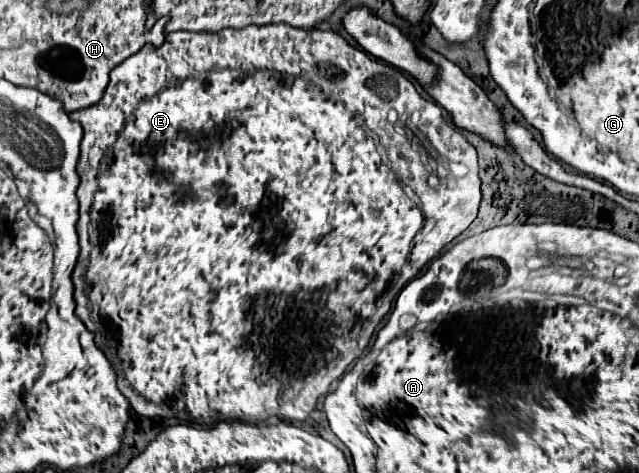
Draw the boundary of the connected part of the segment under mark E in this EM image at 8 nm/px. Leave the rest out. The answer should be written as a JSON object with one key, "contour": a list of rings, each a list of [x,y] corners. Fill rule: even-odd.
{"contour":[[[250,25],[250,27],[246,27],[246,29],[224,29],[224,31],[218,31],[218,33],[192,33],[192,31],[176,31],[176,33],[170,33],[170,35],[168,35],[168,37],[166,37],[166,41],[164,41],[164,45],[162,45],[162,47],[158,47],[158,49],[156,49],[156,47],[150,47],[150,45],[146,45],[146,47],[142,47],[142,49],[140,49],[140,51],[138,51],[138,53],[136,53],[136,55],[132,55],[132,57],[128,57],[128,59],[126,59],[126,61],[124,61],[124,63],[122,63],[122,65],[118,65],[118,69],[114,69],[114,73],[110,73],[110,83],[108,83],[108,87],[106,87],[106,93],[104,93],[104,97],[102,97],[102,101],[98,101],[98,103],[96,103],[96,105],[92,105],[92,107],[86,107],[86,109],[80,109],[80,111],[74,111],[74,113],[70,113],[70,119],[74,119],[74,121],[78,121],[78,123],[80,123],[80,125],[82,125],[82,127],[84,127],[84,139],[82,139],[82,151],[80,151],[80,161],[78,161],[78,173],[80,173],[80,177],[82,177],[82,179],[84,179],[84,181],[82,181],[82,183],[80,183],[80,187],[78,187],[78,188],[77,188],[77,191],[76,191],[76,196],[77,196],[77,198],[78,198],[78,201],[79,201],[79,210],[78,210],[78,213],[79,213],[79,219],[78,219],[78,221],[77,221],[77,225],[76,225],[76,229],[77,229],[77,233],[78,233],[78,225],[90,225],[90,235],[92,235],[92,245],[94,245],[94,247],[92,247],[92,253],[90,253],[90,265],[88,265],[88,279],[90,279],[90,285],[92,285],[92,289],[90,289],[90,305],[92,305],[92,317],[98,317],[98,313],[104,313],[104,315],[102,315],[102,317],[104,317],[104,319],[106,319],[106,321],[100,321],[100,323],[98,323],[98,327],[100,327],[100,331],[104,331],[104,335],[112,335],[112,337],[114,337],[114,339],[116,339],[116,343],[118,343],[118,349],[116,349],[116,355],[118,355],[118,359],[120,359],[120,369],[118,369],[118,371],[120,371],[120,373],[122,373],[122,381],[126,381],[126,385],[130,385],[130,389],[134,389],[134,393],[138,393],[138,395],[142,395],[142,397],[146,397],[146,399],[148,399],[148,401],[152,401],[152,403],[154,403],[154,405],[158,405],[158,407],[160,407],[160,409],[162,409],[162,419],[168,419],[168,417],[180,417],[180,419],[184,419],[184,421],[200,421],[200,425],[212,425],[212,423],[220,423],[220,421],[246,421],[246,423],[262,423],[262,421],[266,421],[266,419],[268,419],[268,417],[270,417],[270,415],[278,415],[278,417],[280,417],[280,415],[282,415],[282,413],[280,413],[280,407],[282,407],[282,409],[284,409],[284,405],[288,405],[288,407],[290,407],[290,401],[296,401],[296,397],[298,397],[298,395],[302,395],[302,403],[316,403],[316,401],[318,401],[318,397],[322,397],[322,395],[326,395],[326,393],[328,393],[328,391],[330,391],[330,385],[332,385],[332,383],[330,383],[330,369],[326,369],[326,365],[330,365],[330,363],[332,363],[332,361],[334,361],[334,365],[342,365],[342,361],[350,361],[350,363],[352,363],[352,361],[354,361],[354,359],[358,359],[358,357],[362,357],[362,353],[364,353],[364,349],[366,349],[366,345],[368,345],[368,341],[370,341],[370,337],[372,337],[372,333],[374,333],[374,327],[376,327],[376,325],[378,325],[378,323],[380,323],[380,321],[382,321],[382,319],[384,319],[384,315],[386,315],[386,313],[388,313],[388,311],[390,311],[390,301],[392,301],[392,299],[394,299],[394,297],[396,297],[396,291],[398,291],[398,287],[396,287],[396,281],[398,281],[398,277],[400,277],[400,271],[402,271],[402,267],[404,267],[404,263],[406,263],[406,259],[408,259],[408,255],[410,255],[410,267],[408,267],[408,269],[410,269],[410,271],[412,271],[412,273],[420,273],[420,269],[422,269],[422,267],[424,267],[424,265],[426,265],[426,263],[428,263],[428,261],[432,261],[432,259],[434,259],[434,257],[436,257],[436,255],[438,255],[438,253],[440,253],[440,251],[442,251],[442,249],[444,249],[444,247],[446,247],[446,245],[448,245],[448,243],[450,243],[450,241],[454,241],[454,239],[456,239],[456,237],[458,237],[458,235],[460,235],[460,233],[462,233],[462,231],[464,231],[464,229],[468,229],[468,227],[470,227],[470,223],[472,223],[472,221],[474,221],[474,219],[476,219],[476,213],[478,213],[478,205],[480,205],[480,203],[481,203],[481,199],[482,199],[482,192],[481,192],[481,180],[480,180],[480,177],[479,177],[479,164],[478,164],[478,161],[476,161],[476,149],[474,149],[474,147],[472,147],[472,145],[470,145],[470,143],[468,143],[468,141],[466,141],[466,139],[464,139],[464,135],[462,135],[462,133],[460,133],[460,131],[456,131],[456,129],[454,129],[454,127],[450,127],[450,125],[448,125],[448,123],[446,123],[446,121],[444,121],[444,117],[442,117],[442,109],[440,109],[440,107],[438,107],[438,105],[436,105],[436,103],[432,103],[432,101],[426,101],[426,99],[422,99],[422,97],[420,97],[420,93],[418,93],[418,91],[416,91],[416,87],[414,87],[414,85],[412,85],[412,83],[410,83],[410,81],[408,81],[408,79],[406,79],[406,77],[404,77],[404,75],[402,75],[402,73],[400,73],[400,71],[398,71],[398,69],[394,69],[394,67],[392,67],[392,65],[388,65],[388,63],[384,63],[384,61],[380,61],[380,59],[374,59],[374,57],[372,57],[372,55],[368,55],[368,53],[366,53],[366,51],[362,51],[362,49],[356,49],[356,47],[352,47],[352,45],[350,45],[350,43],[346,43],[346,39],[344,39],[344,37],[340,37],[340,35],[338,35],[338,33],[334,33],[334,31],[320,31],[320,29],[314,29],[314,31],[306,31],[306,29],[296,29],[296,27],[286,27],[286,25]],[[110,145],[114,145],[114,155],[106,155],[106,157],[104,157],[104,159],[102,159],[102,155],[104,155],[104,153],[106,153],[106,149],[108,149],[108,147],[110,147]],[[422,161],[429,161],[429,162],[430,162],[430,163],[431,163],[431,166],[432,166],[432,168],[433,168],[433,169],[434,169],[434,170],[435,170],[435,172],[436,172],[436,174],[435,174],[435,175],[436,175],[436,176],[437,176],[437,177],[439,177],[439,179],[440,179],[440,183],[438,183],[438,185],[437,185],[437,187],[430,187],[430,186],[428,186],[428,184],[427,184],[427,178],[425,178],[425,177],[427,177],[427,175],[429,175],[429,173],[428,173],[428,172],[427,172],[427,171],[426,171],[426,170],[425,170],[425,166],[424,166],[424,164],[423,164],[423,162],[422,162]],[[188,369],[212,369],[212,371],[218,371],[218,375],[220,375],[220,377],[218,377],[218,379],[220,379],[220,385],[218,385],[218,393],[214,393],[214,397],[212,397],[212,395],[210,395],[210,397],[200,397],[200,407],[198,407],[198,405],[194,405],[194,407],[196,407],[196,411],[190,411],[190,409],[188,409],[188,405],[186,405],[186,391],[184,391],[184,387],[182,387],[182,377],[184,377],[184,371],[188,371]],[[304,387],[310,387],[310,393],[302,393],[302,389],[304,389]],[[230,399],[238,399],[238,405],[228,405],[228,401],[230,401]]]}

